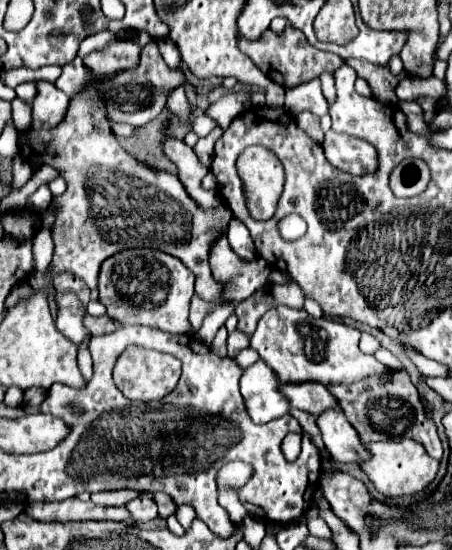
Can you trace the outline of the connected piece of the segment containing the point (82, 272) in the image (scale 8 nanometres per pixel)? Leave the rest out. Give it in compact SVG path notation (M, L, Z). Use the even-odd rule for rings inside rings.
M116 41L108 49L86 55L82 61L84 61L84 67L88 67L90 71L90 83L84 91L80 91L80 95L74 95L70 99L64 119L48 131L36 131L36 129L18 131L18 139L22 141L22 147L20 147L22 157L32 167L42 167L46 163L56 167L60 171L60 177L66 181L66 191L54 197L52 201L56 221L52 225L54 257L48 267L48 275L54 279L60 273L72 273L78 279L82 279L90 291L94 291L98 285L98 269L104 259L108 259L110 255L122 249L152 247L152 249L160 249L164 253L178 257L196 275L196 293L202 299L208 299L208 303L216 303L220 299L223 284L212 279L212 273L208 267L208 249L210 249L212 239L218 235L218 231L224 231L224 227L228 227L228 221L232 219L232 211L226 205L202 211L186 195L182 183L178 181L174 173L140 163L126 149L122 149L112 133L112 123L104 107L104 91L96 87L98 81L110 79L116 71L130 71L132 67L136 67L140 59L140 49L142 47L136 41Z

